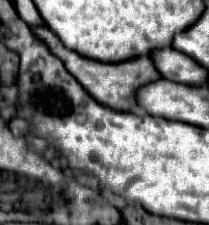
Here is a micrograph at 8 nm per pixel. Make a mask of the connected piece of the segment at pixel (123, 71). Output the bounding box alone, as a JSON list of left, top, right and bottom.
[31,26,161,110]

